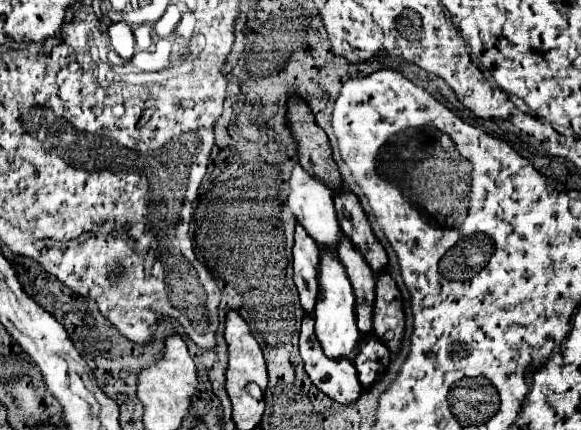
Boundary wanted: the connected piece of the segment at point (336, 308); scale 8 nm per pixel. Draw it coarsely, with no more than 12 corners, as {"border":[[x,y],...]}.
{"border":[[320,253],[316,337],[354,359],[354,291],[338,257]]}

